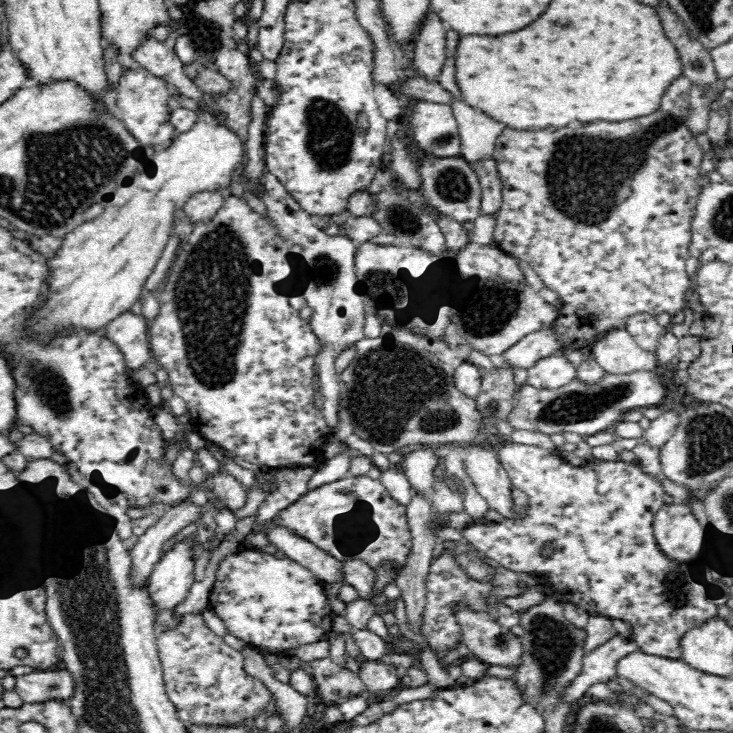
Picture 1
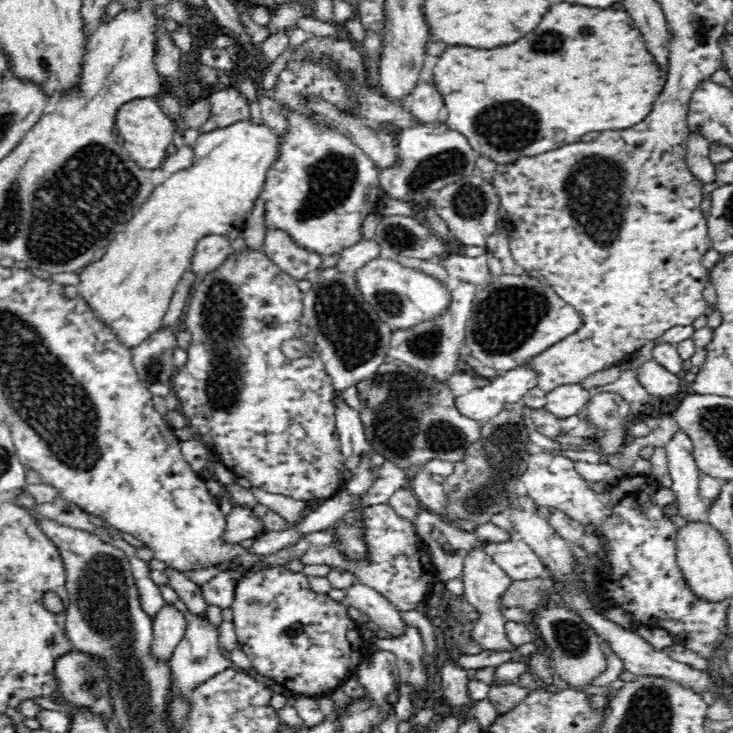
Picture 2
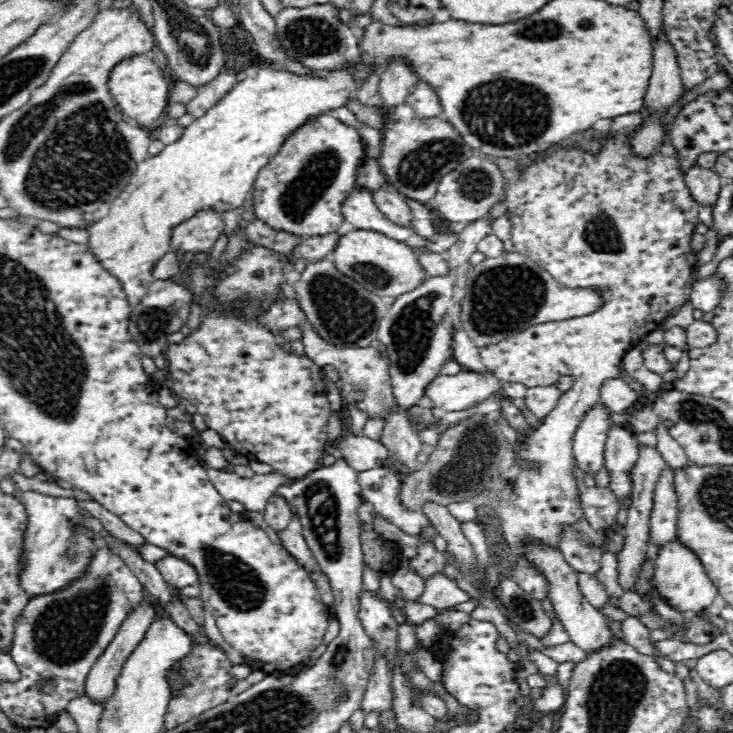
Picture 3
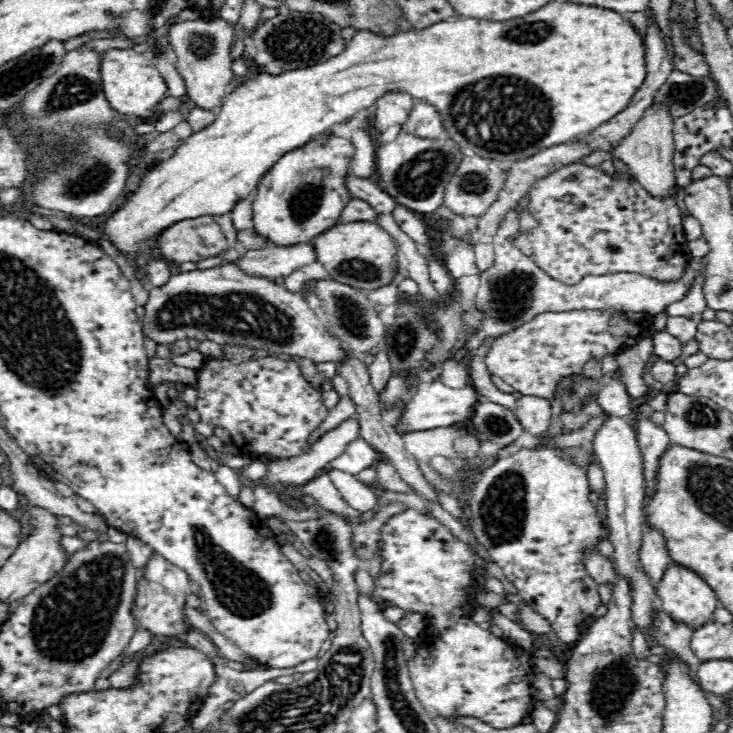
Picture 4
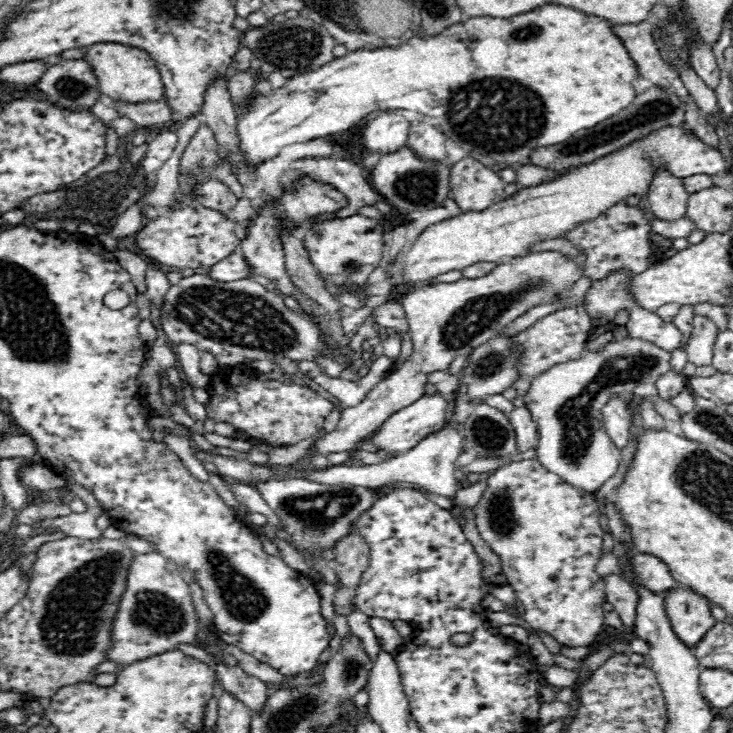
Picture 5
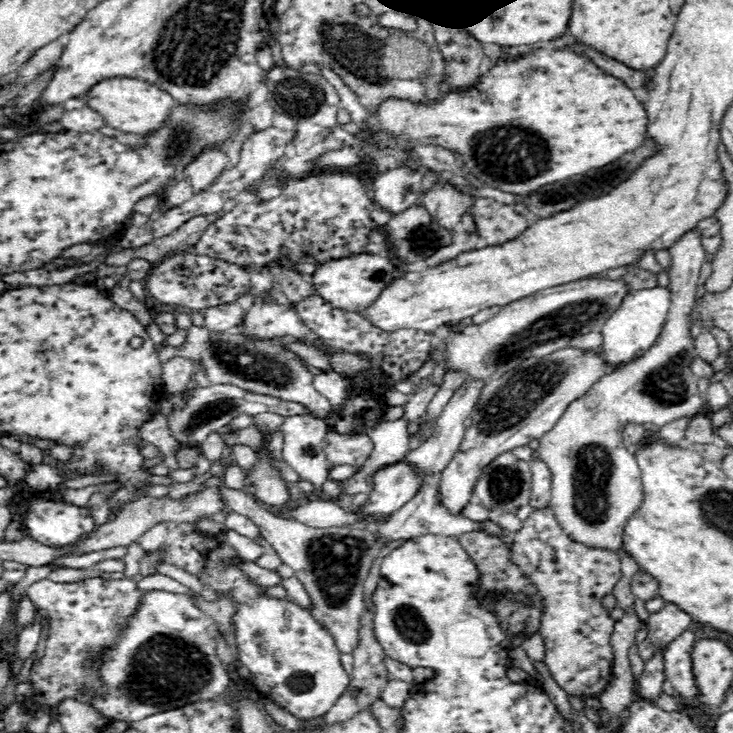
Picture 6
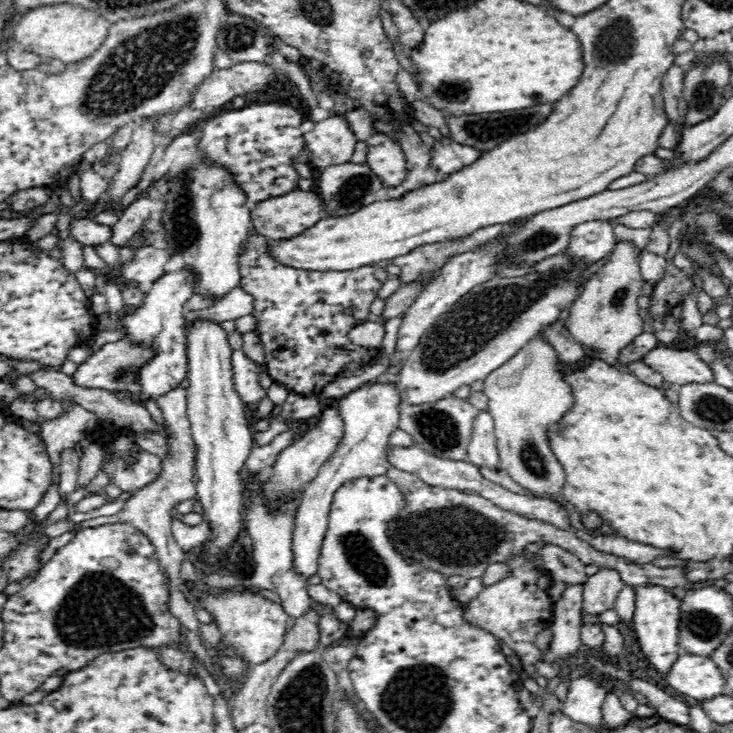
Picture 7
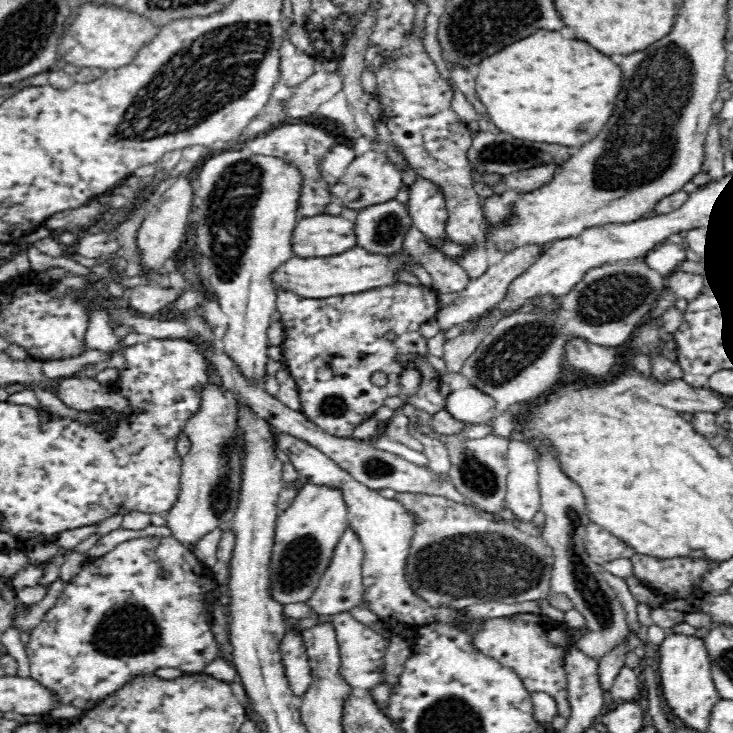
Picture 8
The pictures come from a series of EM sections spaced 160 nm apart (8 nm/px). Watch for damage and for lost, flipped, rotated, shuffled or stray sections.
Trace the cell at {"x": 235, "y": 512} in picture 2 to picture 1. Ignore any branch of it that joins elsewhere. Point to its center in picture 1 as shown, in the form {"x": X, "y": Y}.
{"x": 149, "y": 548}

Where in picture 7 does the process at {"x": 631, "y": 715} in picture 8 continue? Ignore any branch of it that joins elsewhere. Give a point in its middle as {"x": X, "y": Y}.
{"x": 583, "y": 703}

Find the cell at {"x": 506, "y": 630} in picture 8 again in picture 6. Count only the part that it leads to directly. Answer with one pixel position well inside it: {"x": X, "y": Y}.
{"x": 572, "y": 578}

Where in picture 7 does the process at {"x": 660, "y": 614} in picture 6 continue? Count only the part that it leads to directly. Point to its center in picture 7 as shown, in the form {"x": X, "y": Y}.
{"x": 601, "y": 591}

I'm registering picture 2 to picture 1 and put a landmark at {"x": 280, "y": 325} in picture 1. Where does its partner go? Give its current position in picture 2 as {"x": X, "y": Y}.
{"x": 293, "y": 353}

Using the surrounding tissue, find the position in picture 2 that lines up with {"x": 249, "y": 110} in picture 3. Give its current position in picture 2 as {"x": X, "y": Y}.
{"x": 250, "y": 140}

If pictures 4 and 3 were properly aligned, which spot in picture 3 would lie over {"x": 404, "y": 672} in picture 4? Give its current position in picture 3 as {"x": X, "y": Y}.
{"x": 404, "y": 672}

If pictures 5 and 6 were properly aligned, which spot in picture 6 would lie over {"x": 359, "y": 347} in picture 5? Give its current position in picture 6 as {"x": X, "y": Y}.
{"x": 378, "y": 387}

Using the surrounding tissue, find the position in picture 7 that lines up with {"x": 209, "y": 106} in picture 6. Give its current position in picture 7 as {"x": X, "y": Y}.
{"x": 149, "y": 44}

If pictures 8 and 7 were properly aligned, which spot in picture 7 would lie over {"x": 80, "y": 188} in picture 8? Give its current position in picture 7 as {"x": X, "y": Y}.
{"x": 37, "y": 172}

